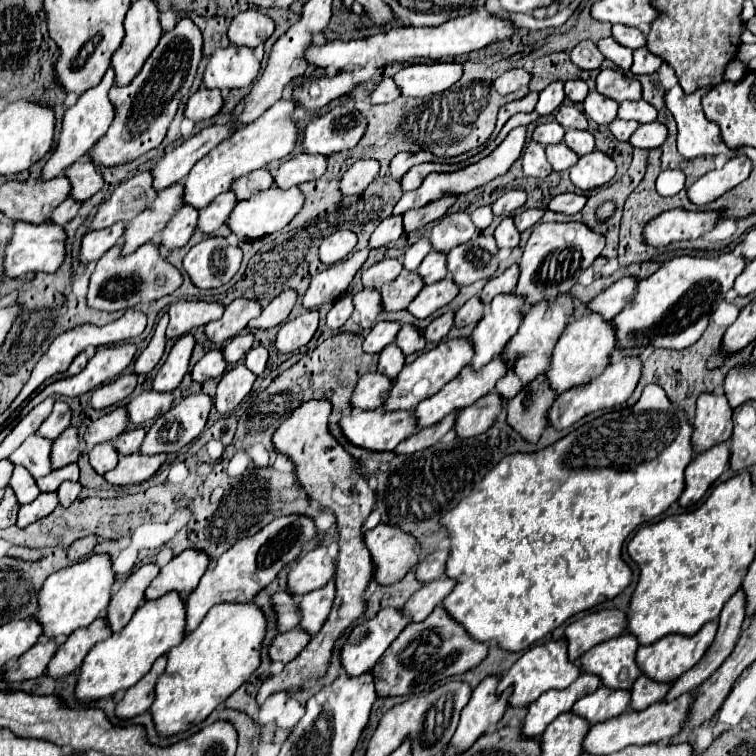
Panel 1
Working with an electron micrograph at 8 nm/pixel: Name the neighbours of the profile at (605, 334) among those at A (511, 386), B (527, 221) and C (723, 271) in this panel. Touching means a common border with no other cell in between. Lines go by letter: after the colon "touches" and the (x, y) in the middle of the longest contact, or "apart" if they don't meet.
A: touches (555, 344)
B: apart
C: touches (614, 336)

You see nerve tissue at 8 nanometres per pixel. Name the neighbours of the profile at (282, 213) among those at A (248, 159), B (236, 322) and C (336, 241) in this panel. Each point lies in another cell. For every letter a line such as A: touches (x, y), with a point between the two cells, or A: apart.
A: apart
B: apart
C: apart

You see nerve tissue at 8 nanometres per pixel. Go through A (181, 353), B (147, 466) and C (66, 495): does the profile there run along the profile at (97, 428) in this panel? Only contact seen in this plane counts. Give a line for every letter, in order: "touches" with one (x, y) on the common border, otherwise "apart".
A: apart
B: apart
C: apart

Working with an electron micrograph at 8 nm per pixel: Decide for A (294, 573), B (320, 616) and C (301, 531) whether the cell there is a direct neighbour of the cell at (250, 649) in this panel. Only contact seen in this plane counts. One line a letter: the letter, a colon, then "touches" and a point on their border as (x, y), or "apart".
A: apart
B: apart
C: touches (212, 607)

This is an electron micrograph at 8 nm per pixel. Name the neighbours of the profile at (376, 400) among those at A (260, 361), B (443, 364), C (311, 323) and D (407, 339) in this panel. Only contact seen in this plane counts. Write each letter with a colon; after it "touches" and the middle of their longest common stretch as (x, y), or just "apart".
A: apart
B: touches (387, 394)
C: apart
D: apart

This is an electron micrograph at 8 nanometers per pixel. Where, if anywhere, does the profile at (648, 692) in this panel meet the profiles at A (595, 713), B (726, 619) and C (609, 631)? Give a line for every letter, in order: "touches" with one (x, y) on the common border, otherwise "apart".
A: touches (629, 698)
B: touches (667, 692)
C: apart

